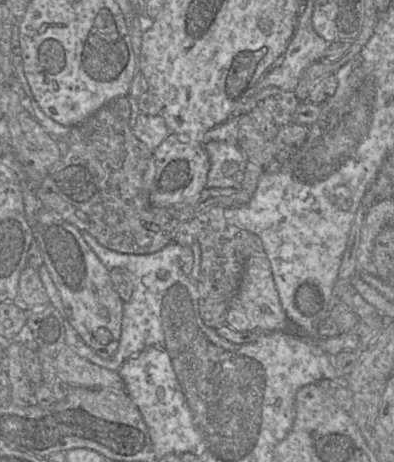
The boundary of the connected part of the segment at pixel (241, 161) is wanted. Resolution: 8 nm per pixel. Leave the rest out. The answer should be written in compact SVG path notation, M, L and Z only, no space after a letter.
M210 141L204 147L210 160L206 188L241 188L248 159L237 144Z

